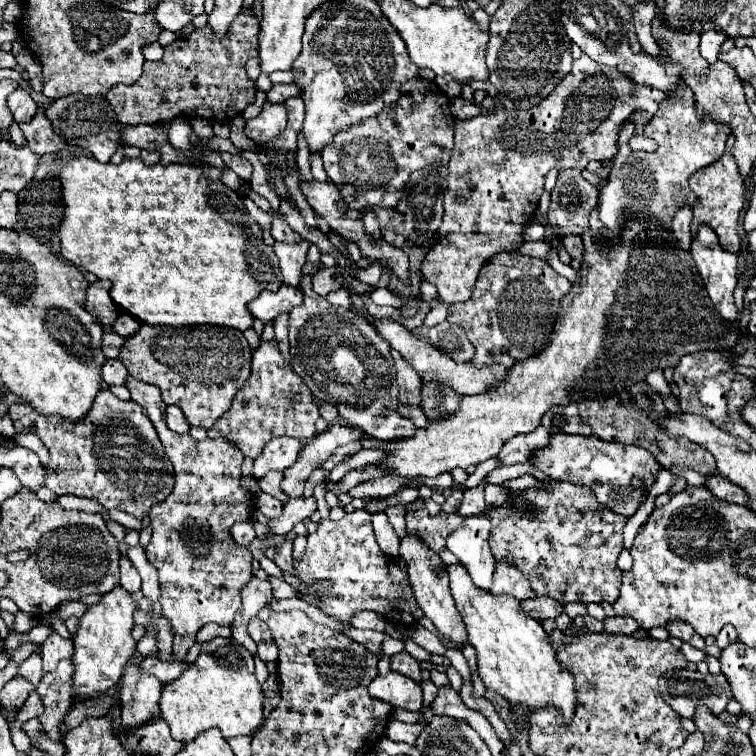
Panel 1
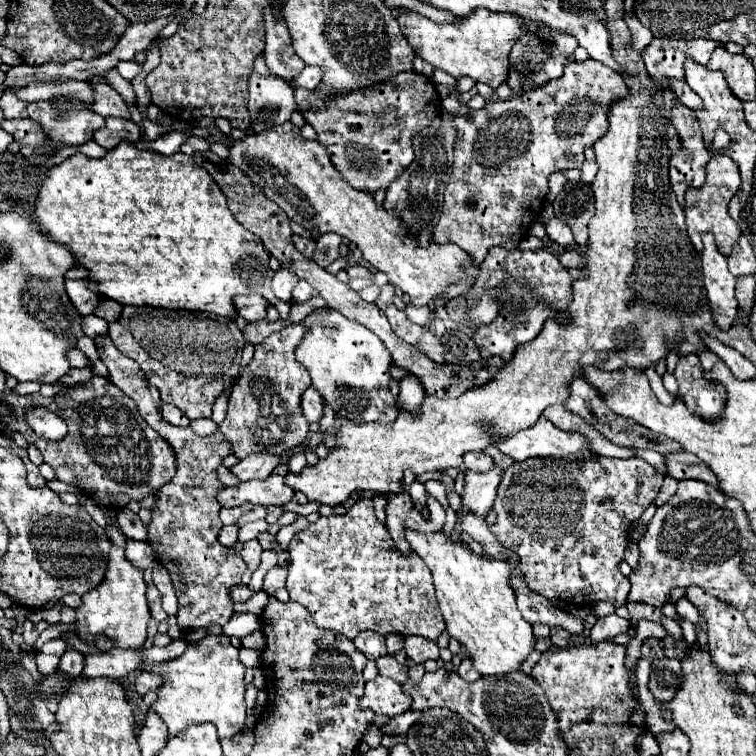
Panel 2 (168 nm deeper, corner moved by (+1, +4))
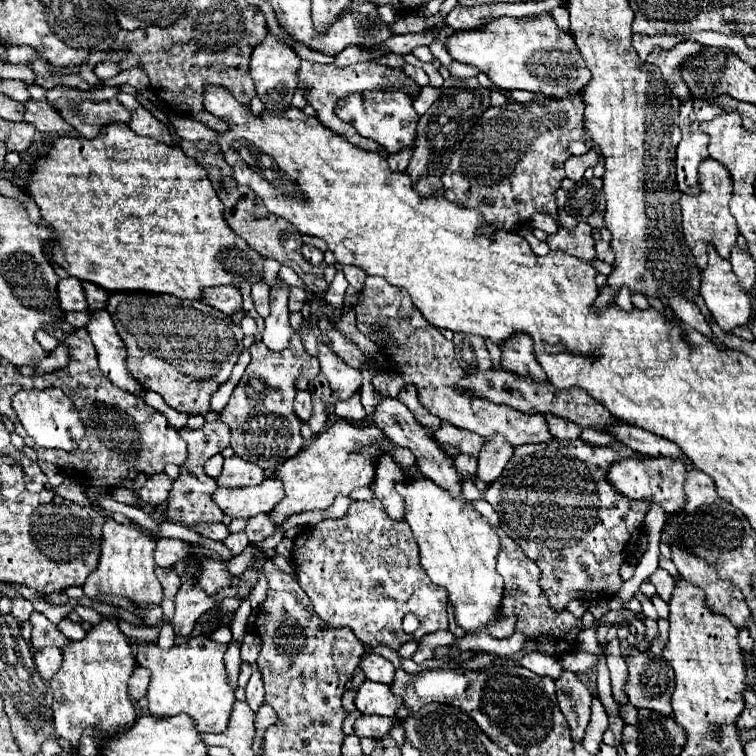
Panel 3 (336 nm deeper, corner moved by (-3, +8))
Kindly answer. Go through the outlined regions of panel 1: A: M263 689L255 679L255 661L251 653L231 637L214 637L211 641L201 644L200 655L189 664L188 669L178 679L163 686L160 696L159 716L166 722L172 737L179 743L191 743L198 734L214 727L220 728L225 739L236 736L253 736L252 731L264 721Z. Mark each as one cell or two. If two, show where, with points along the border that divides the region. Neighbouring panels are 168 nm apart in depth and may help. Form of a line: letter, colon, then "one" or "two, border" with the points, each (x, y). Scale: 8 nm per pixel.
A: one

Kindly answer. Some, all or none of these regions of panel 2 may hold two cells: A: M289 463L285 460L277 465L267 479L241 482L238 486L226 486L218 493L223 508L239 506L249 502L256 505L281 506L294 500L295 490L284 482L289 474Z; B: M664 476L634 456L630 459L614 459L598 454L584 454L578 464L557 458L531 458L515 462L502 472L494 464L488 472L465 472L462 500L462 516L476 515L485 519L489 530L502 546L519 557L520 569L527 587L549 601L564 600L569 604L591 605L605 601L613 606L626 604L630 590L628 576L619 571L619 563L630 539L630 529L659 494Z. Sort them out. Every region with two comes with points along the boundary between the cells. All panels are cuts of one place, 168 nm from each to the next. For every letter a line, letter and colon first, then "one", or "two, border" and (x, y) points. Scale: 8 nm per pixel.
A: one
B: two, border (502, 472), (497, 484), (494, 501), (485, 519)

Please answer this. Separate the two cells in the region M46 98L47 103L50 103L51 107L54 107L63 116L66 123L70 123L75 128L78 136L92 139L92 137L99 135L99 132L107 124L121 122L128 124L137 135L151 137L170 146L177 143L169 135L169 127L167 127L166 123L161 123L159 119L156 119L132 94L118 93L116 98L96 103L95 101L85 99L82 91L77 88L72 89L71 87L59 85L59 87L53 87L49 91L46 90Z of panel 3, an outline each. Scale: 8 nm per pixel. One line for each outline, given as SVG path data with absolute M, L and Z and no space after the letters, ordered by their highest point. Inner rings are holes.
M53 87L46 90L47 103L75 128L78 136L96 137L107 124L129 124L129 110L117 98L95 102L83 97L81 90L71 87Z
M118 93L116 97L122 105L124 105L131 115L131 120L129 120L129 127L140 136L151 137L166 145L176 145L176 141L173 137L169 135L169 127L166 123L159 119L156 119L149 110L145 109L134 95L127 93Z

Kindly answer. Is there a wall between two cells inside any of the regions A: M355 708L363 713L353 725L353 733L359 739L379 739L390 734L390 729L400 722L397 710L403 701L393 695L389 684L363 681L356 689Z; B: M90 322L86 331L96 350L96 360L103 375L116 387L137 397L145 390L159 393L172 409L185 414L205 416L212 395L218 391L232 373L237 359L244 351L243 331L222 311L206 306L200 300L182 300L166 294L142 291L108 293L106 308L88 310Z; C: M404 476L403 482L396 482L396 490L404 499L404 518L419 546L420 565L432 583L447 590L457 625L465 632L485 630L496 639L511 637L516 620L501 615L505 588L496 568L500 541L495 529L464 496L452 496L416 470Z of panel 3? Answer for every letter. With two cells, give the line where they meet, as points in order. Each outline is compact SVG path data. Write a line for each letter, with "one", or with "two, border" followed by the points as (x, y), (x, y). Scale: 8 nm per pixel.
A: two, border (363, 715), (379, 715), (395, 716)
B: two, border (106, 308), (114, 329), (126, 349), (126, 370), (146, 389)
C: one

